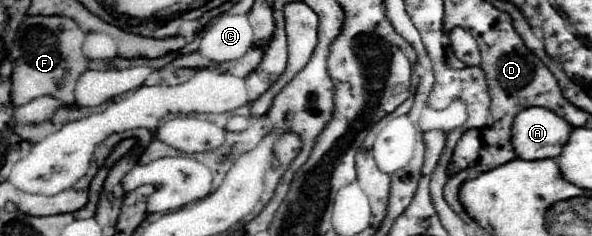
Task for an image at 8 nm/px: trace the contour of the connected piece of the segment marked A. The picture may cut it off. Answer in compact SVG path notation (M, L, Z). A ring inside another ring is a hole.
M525 108L515 116L511 142L519 158L557 158L569 140L573 126L547 108Z

